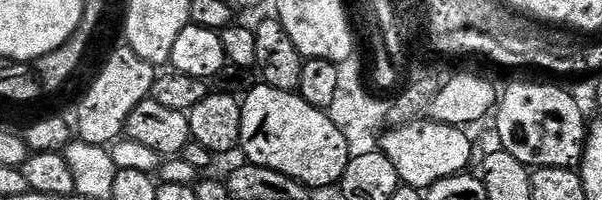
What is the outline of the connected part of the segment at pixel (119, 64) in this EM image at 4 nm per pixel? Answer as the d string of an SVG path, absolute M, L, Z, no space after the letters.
M121 45L118 51L111 52L106 57L101 72L94 77L93 84L77 103L76 138L87 145L100 147L109 147L120 140L125 134L127 117L131 117L135 105L149 98L158 74L158 68L143 61L128 45Z

